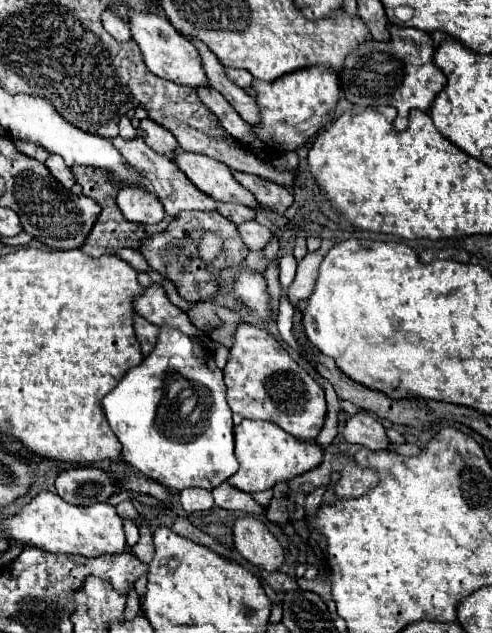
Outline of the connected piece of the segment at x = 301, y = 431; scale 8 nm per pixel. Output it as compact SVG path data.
M239 322L225 366L229 408L243 418L269 420L299 440L315 440L325 422L325 394L321 386L301 368L289 352L267 330Z

